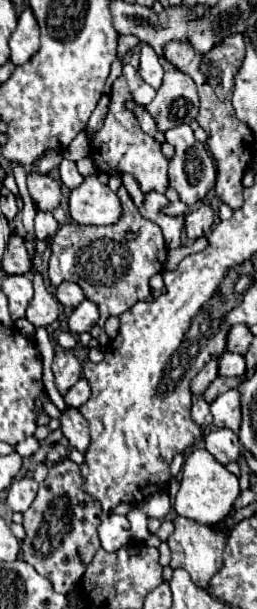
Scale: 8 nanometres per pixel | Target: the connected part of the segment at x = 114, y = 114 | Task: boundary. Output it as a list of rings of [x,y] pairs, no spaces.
[[[117,77],[117,81],[113,83],[111,103],[109,103],[109,111],[103,121],[103,127],[91,137],[91,159],[97,171],[101,173],[107,173],[107,175],[131,173],[137,179],[143,193],[149,193],[149,191],[165,193],[169,161],[165,159],[165,155],[161,153],[161,147],[153,141],[153,137],[141,131],[137,117],[127,107],[129,101],[131,101],[131,93],[125,85],[125,77]]]

